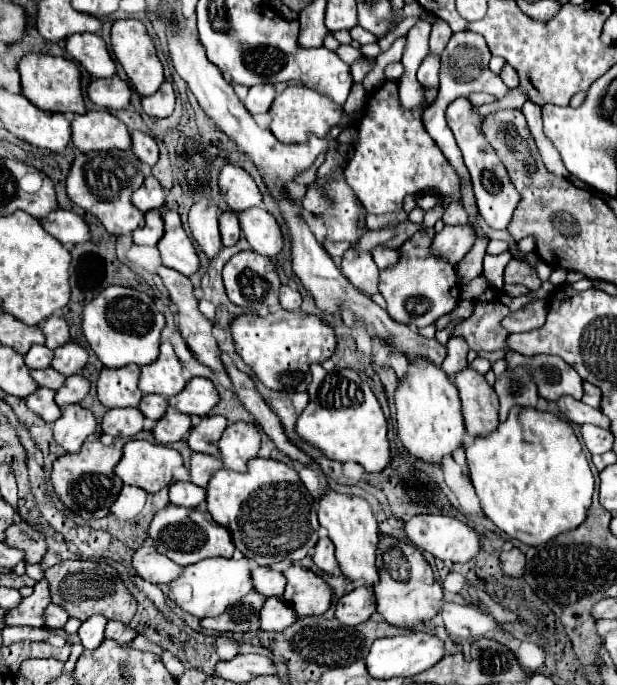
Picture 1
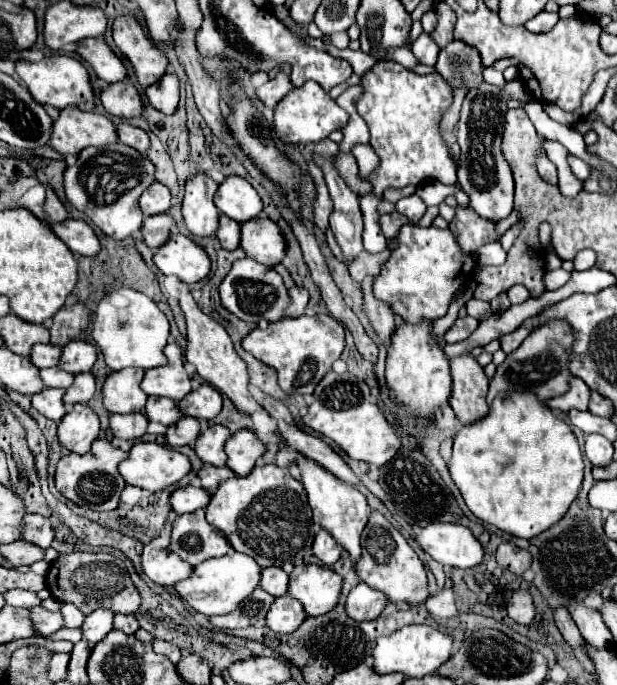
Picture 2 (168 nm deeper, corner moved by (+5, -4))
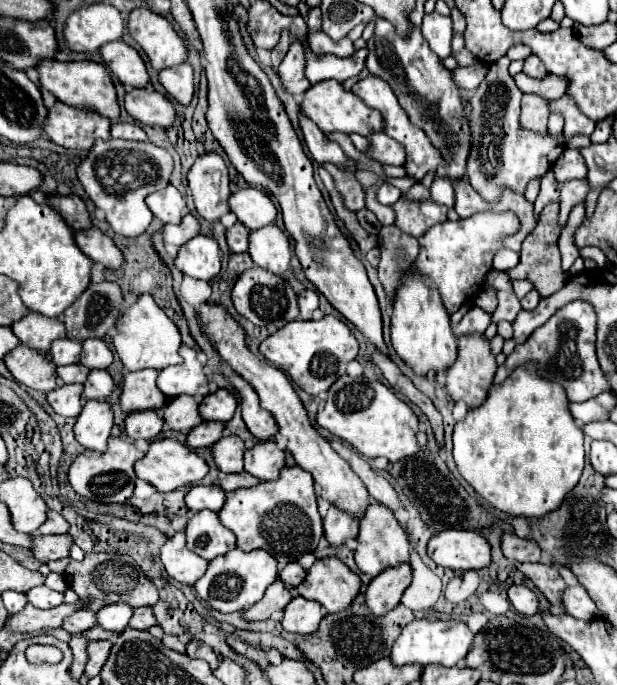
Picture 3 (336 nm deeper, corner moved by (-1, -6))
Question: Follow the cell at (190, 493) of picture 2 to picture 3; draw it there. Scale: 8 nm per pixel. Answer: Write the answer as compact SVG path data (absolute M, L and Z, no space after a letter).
M192 486L192 490L186 494L186 506L192 512L200 510L212 510L218 512L226 502L226 492L220 486Z

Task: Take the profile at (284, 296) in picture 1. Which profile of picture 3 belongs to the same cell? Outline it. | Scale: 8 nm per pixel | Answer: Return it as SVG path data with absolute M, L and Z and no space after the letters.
M304 290L298 294L298 308L300 308L300 318L310 320L312 312L318 308L318 294L314 290Z

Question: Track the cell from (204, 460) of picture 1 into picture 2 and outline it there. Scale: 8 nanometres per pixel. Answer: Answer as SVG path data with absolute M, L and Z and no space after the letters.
M204 464L204 468L198 472L200 480L202 480L202 488L210 490L210 494L214 494L214 490L218 490L218 484L228 480L228 478L234 478L236 474L228 468L228 466L210 466L210 464Z

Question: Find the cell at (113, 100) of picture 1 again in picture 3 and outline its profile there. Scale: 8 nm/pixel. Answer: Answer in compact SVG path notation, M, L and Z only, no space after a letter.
M148 86L128 90L124 96L124 108L134 120L148 126L168 128L174 122L172 102Z

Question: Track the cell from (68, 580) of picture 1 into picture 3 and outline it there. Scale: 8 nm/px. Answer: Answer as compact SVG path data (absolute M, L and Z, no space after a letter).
M86 554L82 562L70 560L64 572L64 580L68 588L72 588L78 594L80 600L88 602L86 608L92 612L98 612L102 606L114 602L124 602L132 608L154 606L158 602L156 586L144 576L140 566L130 556L118 556L118 560L114 560L108 554Z

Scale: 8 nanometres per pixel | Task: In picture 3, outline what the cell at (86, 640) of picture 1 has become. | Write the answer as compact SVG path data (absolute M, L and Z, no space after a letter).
M110 604L104 606L102 610L98 610L96 618L98 618L98 626L110 632L122 632L128 626L128 620L132 616L132 608L128 608L126 604Z

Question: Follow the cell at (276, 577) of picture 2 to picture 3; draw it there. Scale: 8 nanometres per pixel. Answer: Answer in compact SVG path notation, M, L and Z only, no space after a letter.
M292 562L292 564L288 564L286 568L280 570L280 580L284 584L292 586L292 588L296 588L304 580L304 576L306 576L306 572L304 572L304 568L298 562Z

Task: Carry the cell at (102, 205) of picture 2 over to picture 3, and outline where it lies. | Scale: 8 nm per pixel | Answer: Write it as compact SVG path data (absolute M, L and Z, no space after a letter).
M96 140L88 156L78 164L76 176L84 186L86 194L96 208L104 210L108 226L122 236L140 236L146 232L152 212L144 198L150 192L168 186L172 172L172 156L152 142L132 142L132 140Z

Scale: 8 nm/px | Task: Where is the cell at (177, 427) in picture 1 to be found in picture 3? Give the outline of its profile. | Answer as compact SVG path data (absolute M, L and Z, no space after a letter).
M200 422L196 428L188 432L186 444L190 448L202 448L202 446L212 446L216 440L222 438L224 424L222 422Z

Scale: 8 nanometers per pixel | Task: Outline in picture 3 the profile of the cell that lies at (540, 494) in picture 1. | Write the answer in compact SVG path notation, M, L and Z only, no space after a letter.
M526 364L512 372L498 388L492 386L486 402L470 410L466 420L454 426L454 462L462 478L492 508L524 518L544 518L560 508L566 494L578 484L584 470L584 434L568 412L568 398L560 384L540 380L536 368Z

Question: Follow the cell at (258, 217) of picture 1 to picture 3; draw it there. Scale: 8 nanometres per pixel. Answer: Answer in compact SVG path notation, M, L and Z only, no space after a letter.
M276 224L252 230L248 252L256 266L272 274L282 274L290 266L290 242L288 236Z

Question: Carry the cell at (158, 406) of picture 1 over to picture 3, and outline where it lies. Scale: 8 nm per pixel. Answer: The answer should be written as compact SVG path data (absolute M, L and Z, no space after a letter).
M194 396L168 398L162 406L162 418L170 430L188 432L202 422L198 414L198 400Z

